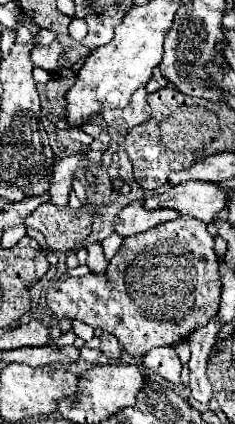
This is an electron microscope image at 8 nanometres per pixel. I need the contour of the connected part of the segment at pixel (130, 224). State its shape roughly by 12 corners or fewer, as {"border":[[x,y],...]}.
{"border":[[130,202],[114,218],[122,238],[176,220],[176,210],[146,210]]}

